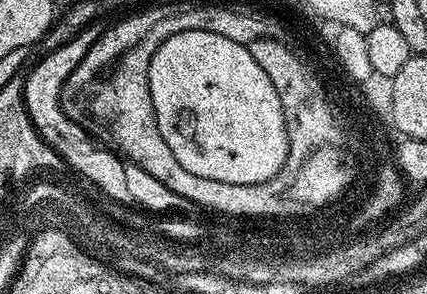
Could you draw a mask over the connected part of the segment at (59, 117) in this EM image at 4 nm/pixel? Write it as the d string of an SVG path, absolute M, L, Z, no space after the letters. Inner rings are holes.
M101 21L93 22L72 40L63 44L60 48L56 48L54 52L44 55L37 59L34 71L25 75L26 80L26 107L28 108L28 116L34 116L34 110L40 108L40 122L35 124L36 132L41 136L78 136L78 130L83 125L81 121L72 120L66 115L66 110L62 107L62 98L64 99L64 87L68 76L72 76L72 68L76 68L76 64L80 64L80 60L84 60L84 56L88 52L88 48L92 48L92 44L96 44L96 40L101 36L104 26Z

